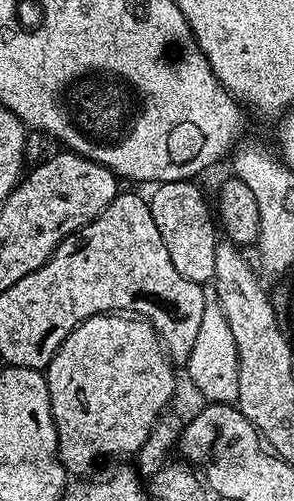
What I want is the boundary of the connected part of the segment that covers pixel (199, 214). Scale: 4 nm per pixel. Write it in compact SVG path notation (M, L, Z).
M193 180L163 181L153 186L154 194L149 194L152 220L160 231L160 239L164 239L164 247L168 247L168 255L176 271L184 275L184 279L192 279L192 283L205 286L213 282L216 271L216 247L220 240L216 228L216 217L212 205L206 202L202 189Z

